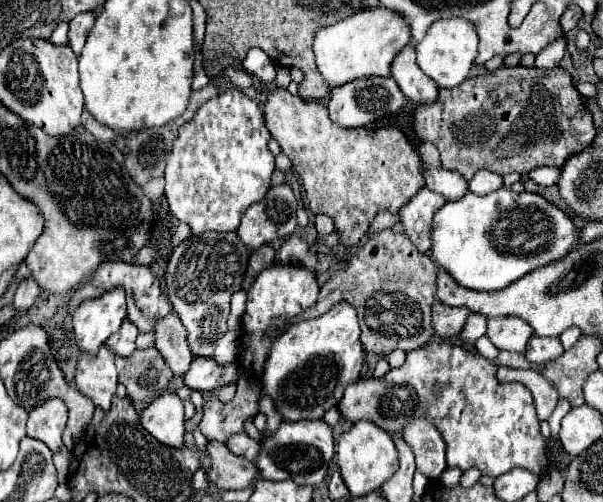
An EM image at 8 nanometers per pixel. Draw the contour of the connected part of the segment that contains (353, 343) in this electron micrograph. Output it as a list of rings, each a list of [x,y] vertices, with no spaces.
[[[336,303],[322,317],[294,323],[274,339],[264,367],[264,393],[274,399],[286,421],[322,419],[330,407],[338,405],[344,387],[358,381],[362,363],[364,349],[356,311],[348,303]]]

